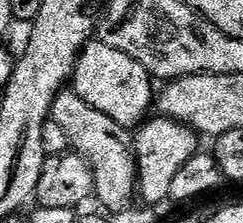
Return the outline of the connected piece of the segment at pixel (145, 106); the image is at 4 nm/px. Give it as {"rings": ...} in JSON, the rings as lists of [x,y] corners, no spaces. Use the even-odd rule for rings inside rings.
{"rings":[[[92,41],[83,48],[75,63],[73,90],[77,97],[81,97],[85,105],[93,105],[97,113],[113,117],[117,125],[128,129],[138,128],[152,114],[153,100],[157,95],[157,87],[154,85],[156,86],[153,77],[147,72],[145,65],[141,65],[139,59],[134,59],[119,45],[114,47],[111,43]]]}

